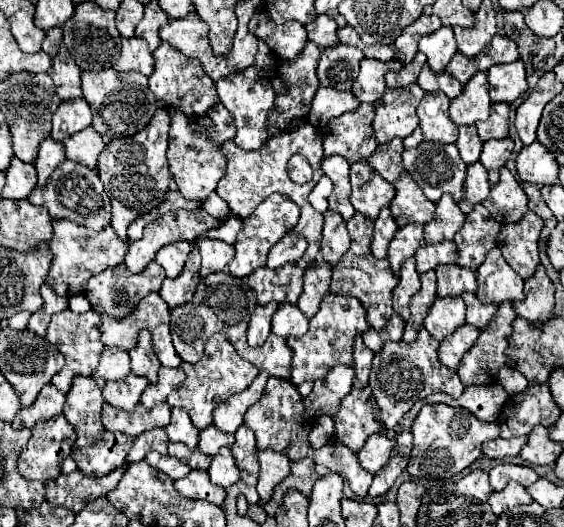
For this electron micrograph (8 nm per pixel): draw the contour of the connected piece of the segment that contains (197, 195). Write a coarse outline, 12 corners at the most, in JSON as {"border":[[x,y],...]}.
{"border":[[223,103],[207,113],[213,135],[169,109],[167,161],[181,195],[205,203],[225,175],[219,143],[235,137]]}

